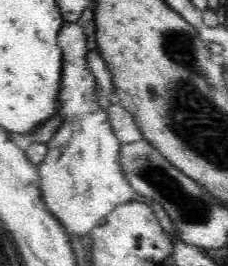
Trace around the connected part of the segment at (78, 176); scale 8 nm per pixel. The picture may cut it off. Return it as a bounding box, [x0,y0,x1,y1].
[38,22,155,236]

